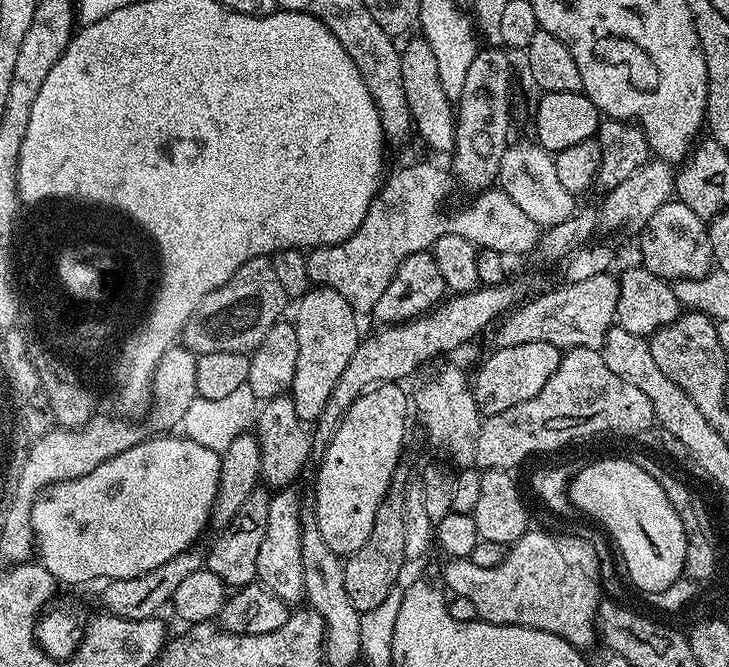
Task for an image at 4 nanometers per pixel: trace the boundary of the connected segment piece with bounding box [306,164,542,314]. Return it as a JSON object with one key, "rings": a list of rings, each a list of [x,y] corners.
{"rings":[[[408,164],[405,168],[398,169],[393,176],[391,173],[381,183],[379,192],[372,199],[366,218],[362,218],[362,226],[358,226],[358,230],[350,238],[346,238],[341,244],[327,244],[307,253],[306,270],[310,270],[313,285],[338,290],[338,294],[342,294],[342,298],[350,302],[353,310],[358,314],[368,314],[378,302],[378,298],[382,298],[386,286],[390,286],[390,278],[394,278],[404,259],[415,252],[429,251],[439,236],[458,234],[458,238],[466,238],[476,245],[477,249],[498,250],[508,258],[526,254],[528,256],[533,251],[540,240],[542,229],[530,222],[529,216],[515,204],[514,198],[501,192],[499,187],[493,186],[473,195],[476,197],[465,208],[443,216],[440,213],[440,203],[447,198],[448,191],[451,190],[452,184],[454,185],[453,177],[445,169],[444,172],[436,164]]]}

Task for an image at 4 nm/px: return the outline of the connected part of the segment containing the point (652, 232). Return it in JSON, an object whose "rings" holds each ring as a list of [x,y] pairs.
{"rings":[[[671,200],[658,208],[642,232],[639,233],[641,265],[669,282],[697,280],[713,269],[713,250],[707,223],[690,206]]]}

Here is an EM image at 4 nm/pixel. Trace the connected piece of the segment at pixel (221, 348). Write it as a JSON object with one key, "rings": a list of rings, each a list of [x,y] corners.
{"rings":[[[255,256],[246,262],[226,281],[218,290],[206,294],[202,302],[194,310],[194,314],[186,322],[182,333],[183,347],[197,354],[218,354],[219,352],[246,352],[251,353],[253,348],[259,346],[262,338],[270,334],[270,326],[274,326],[285,315],[284,307],[289,307],[290,301],[286,290],[278,283],[274,275],[274,266],[271,259],[266,256]]]}

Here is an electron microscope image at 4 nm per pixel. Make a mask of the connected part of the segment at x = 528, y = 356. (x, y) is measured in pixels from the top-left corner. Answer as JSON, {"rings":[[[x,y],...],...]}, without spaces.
{"rings":[[[522,342],[522,346],[506,346],[496,348],[480,364],[476,377],[471,377],[474,402],[478,406],[481,417],[502,414],[502,410],[510,410],[510,406],[518,406],[518,402],[526,402],[546,386],[550,374],[558,370],[561,349],[550,342]]]}

